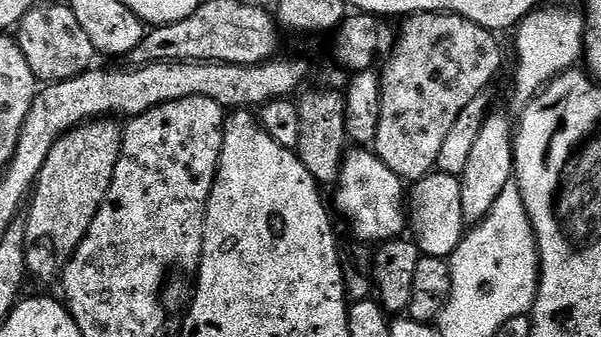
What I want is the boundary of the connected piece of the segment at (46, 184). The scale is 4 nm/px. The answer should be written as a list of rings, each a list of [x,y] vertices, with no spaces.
[[[93,119],[85,121],[68,133],[62,134],[50,147],[50,155],[46,155],[46,163],[37,177],[30,194],[30,204],[26,209],[25,224],[25,263],[27,272],[40,281],[59,282],[64,276],[64,268],[76,254],[86,231],[90,231],[90,223],[94,223],[94,215],[98,215],[100,205],[108,194],[120,152],[124,146],[124,129],[116,119]]]

